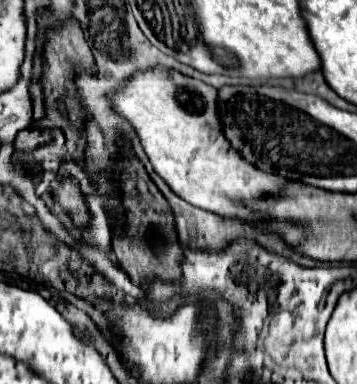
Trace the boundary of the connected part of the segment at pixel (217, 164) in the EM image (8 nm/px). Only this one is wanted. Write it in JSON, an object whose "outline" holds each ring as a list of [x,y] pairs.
{"outline":[[[166,68],[136,72],[120,92],[110,94],[112,106],[132,122],[156,174],[164,178],[174,194],[220,216],[266,220],[268,216],[252,212],[248,202],[280,194],[290,180],[258,170],[230,146],[222,132],[216,100],[216,88]]]}

